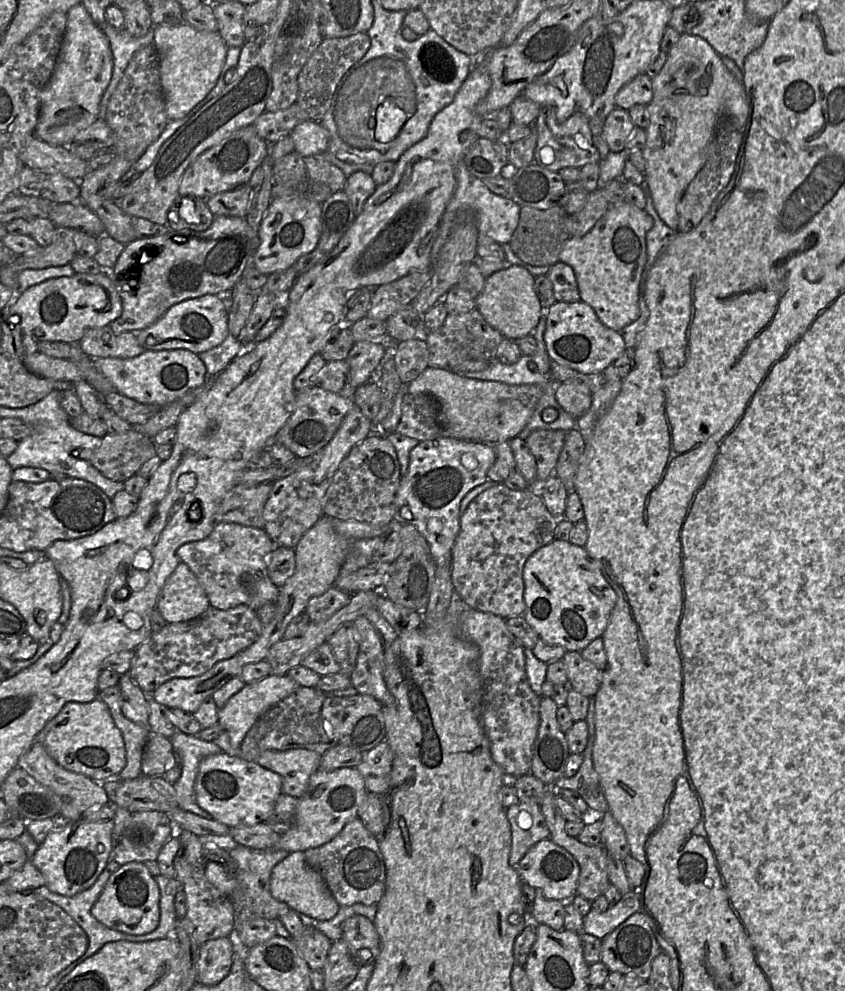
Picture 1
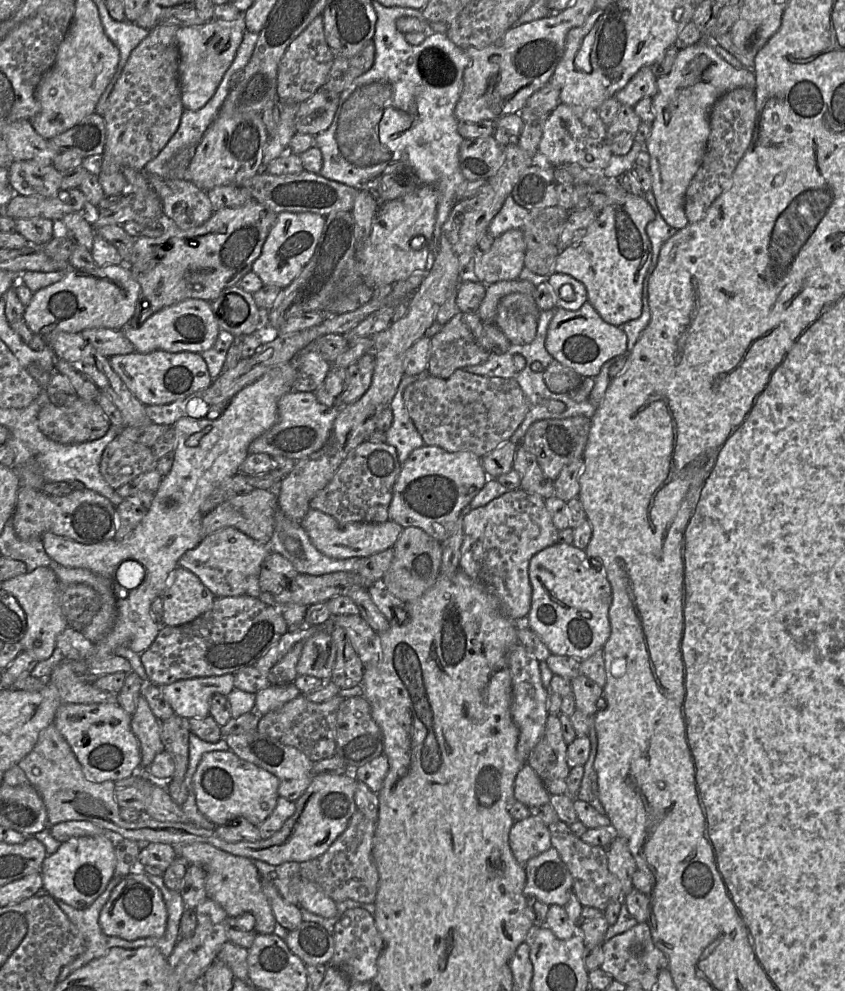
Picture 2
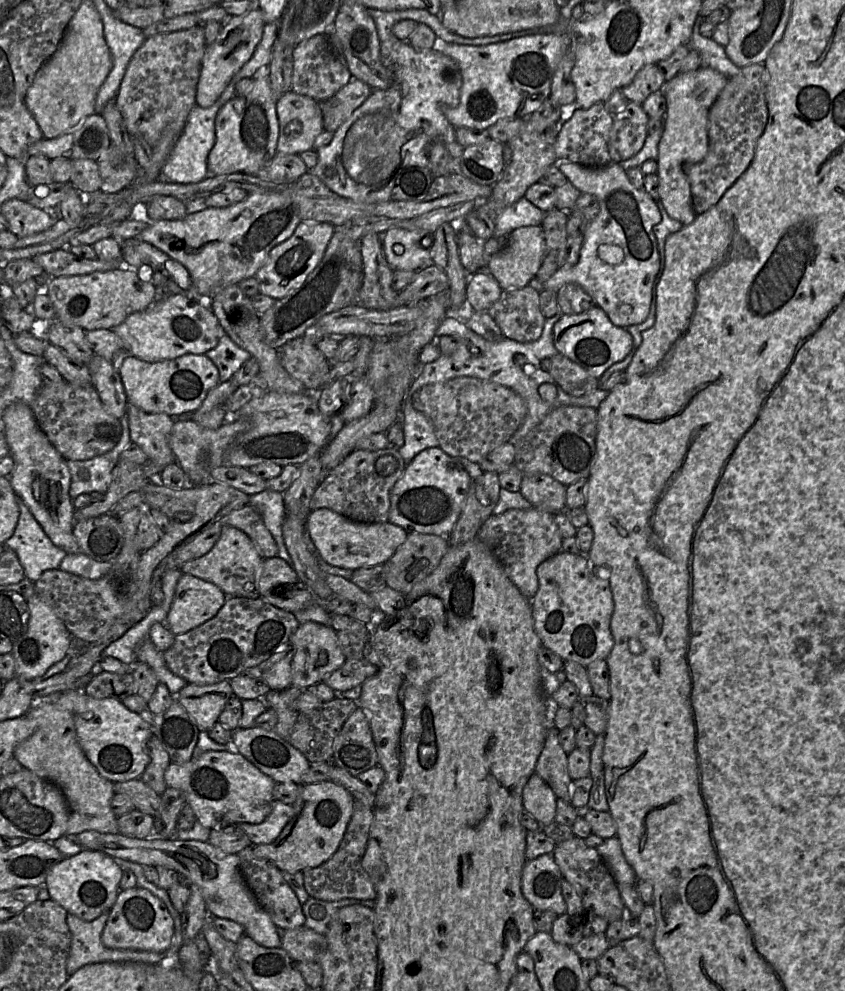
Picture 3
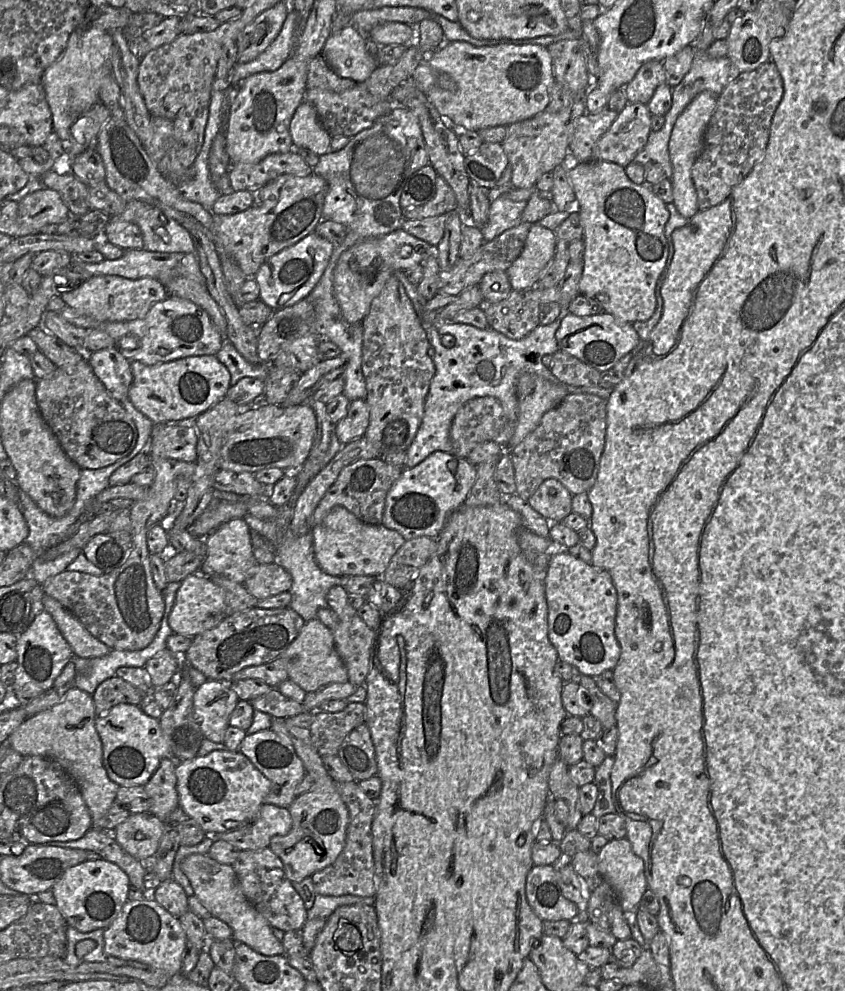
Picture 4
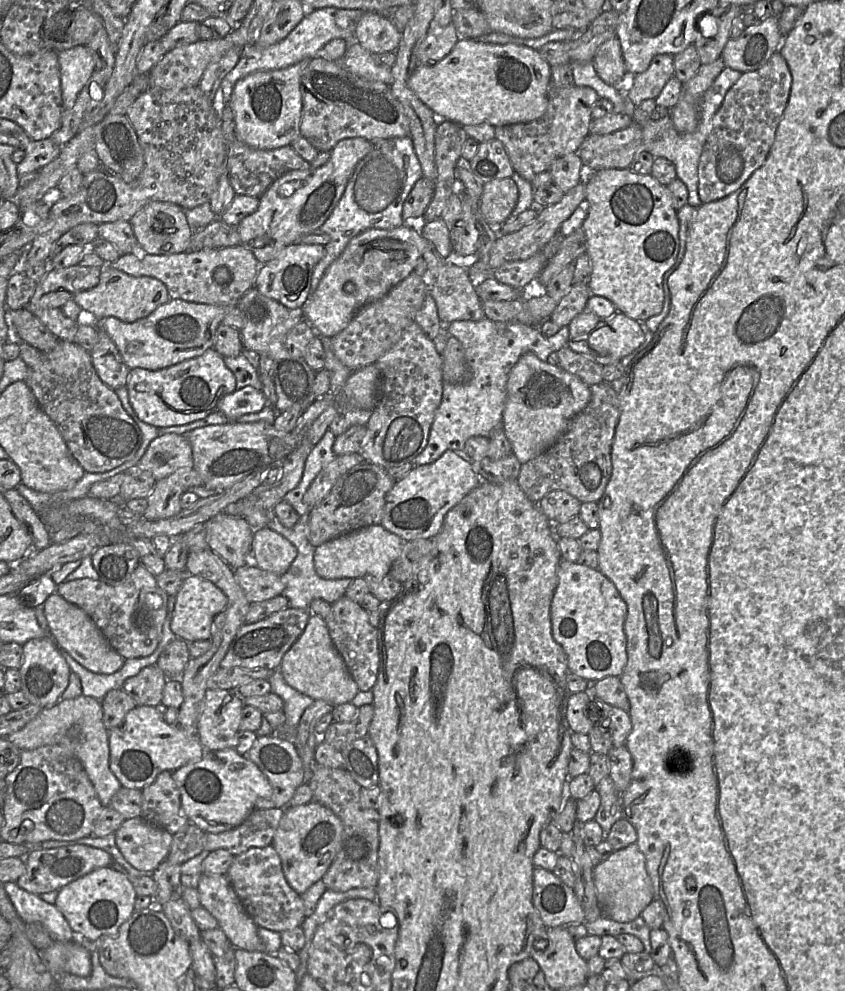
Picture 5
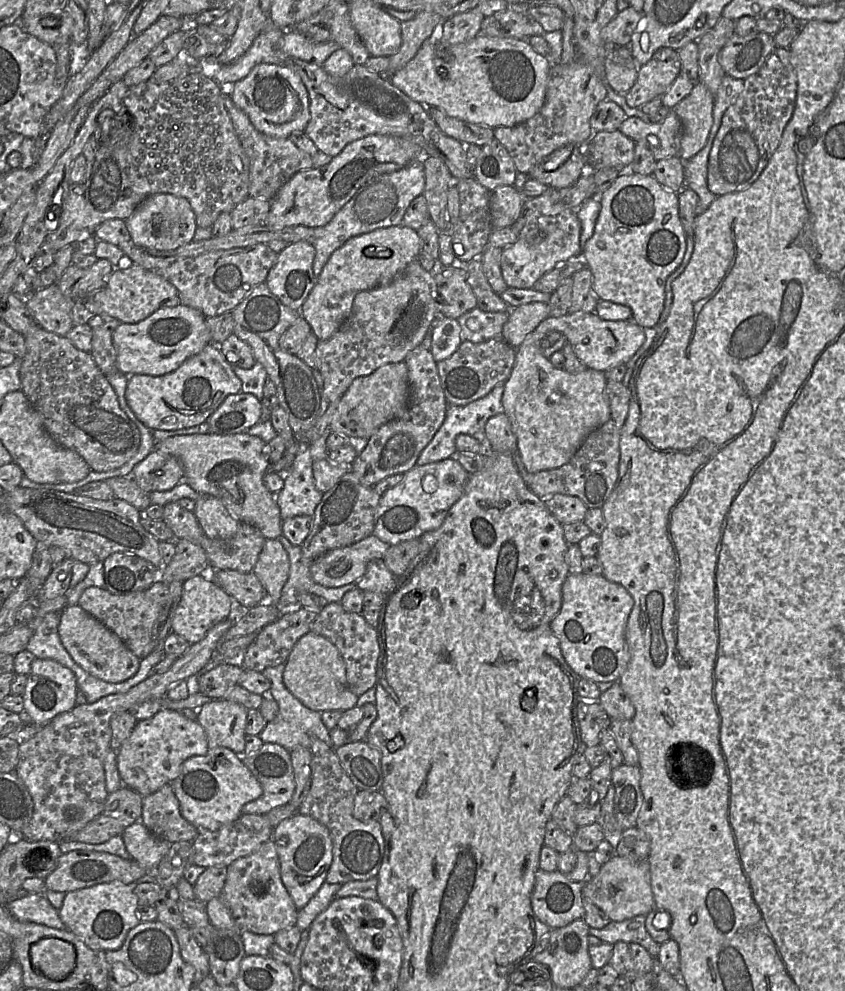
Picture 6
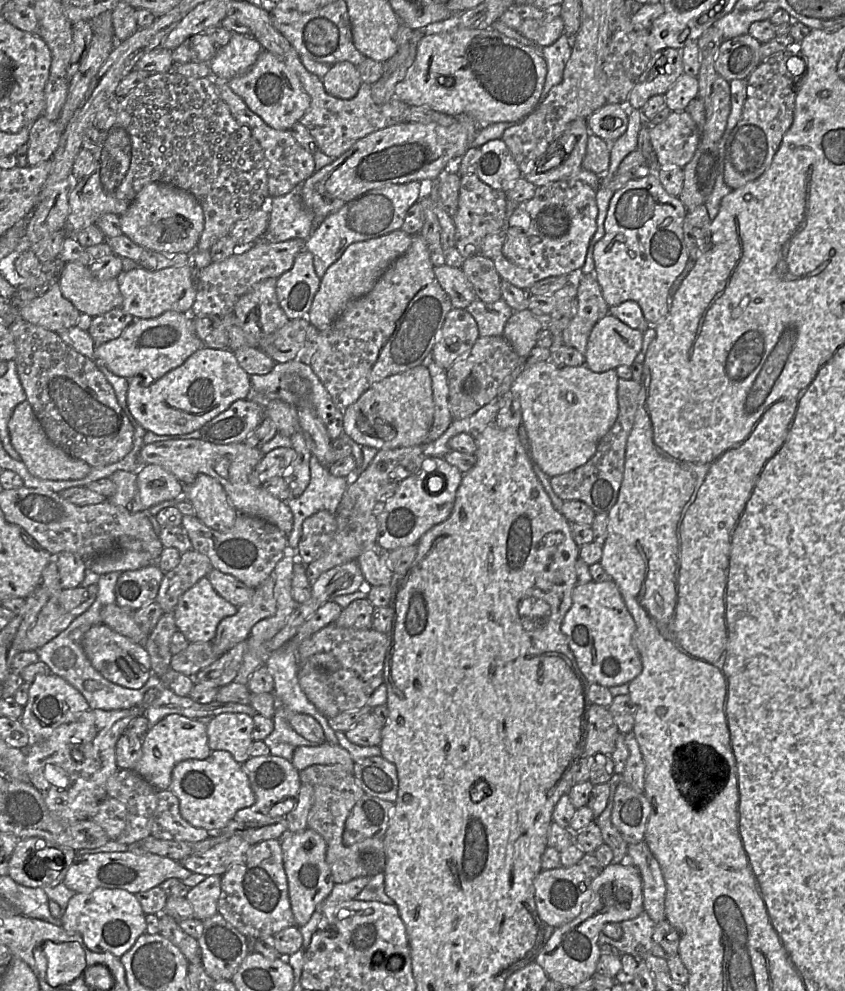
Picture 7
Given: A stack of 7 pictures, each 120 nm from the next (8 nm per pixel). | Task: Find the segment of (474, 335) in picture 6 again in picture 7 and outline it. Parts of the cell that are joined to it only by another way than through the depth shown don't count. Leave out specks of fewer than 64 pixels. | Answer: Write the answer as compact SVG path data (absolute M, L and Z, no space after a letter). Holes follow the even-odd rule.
M475 299L467 308L475 319L480 337L503 336L504 327L514 310L503 300L484 303Z

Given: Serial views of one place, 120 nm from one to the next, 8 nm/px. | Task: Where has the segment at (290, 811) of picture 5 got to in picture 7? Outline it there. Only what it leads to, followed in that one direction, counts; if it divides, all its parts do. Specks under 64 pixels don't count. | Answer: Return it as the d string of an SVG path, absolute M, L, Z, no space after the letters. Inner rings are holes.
M309 827L296 833L286 831L279 841L287 876L290 906L296 927L300 928L310 920L318 905L327 898L335 884L326 862L326 843L321 835Z

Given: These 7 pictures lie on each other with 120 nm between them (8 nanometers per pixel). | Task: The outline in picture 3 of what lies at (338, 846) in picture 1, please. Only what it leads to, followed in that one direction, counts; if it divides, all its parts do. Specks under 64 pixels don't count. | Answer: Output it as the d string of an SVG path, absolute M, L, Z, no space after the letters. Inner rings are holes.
M354 800L352 816L337 851L321 865L303 871L304 888L309 897L323 901L339 901L341 899L375 900L374 885L362 866L362 858L366 852L373 820L373 809Z

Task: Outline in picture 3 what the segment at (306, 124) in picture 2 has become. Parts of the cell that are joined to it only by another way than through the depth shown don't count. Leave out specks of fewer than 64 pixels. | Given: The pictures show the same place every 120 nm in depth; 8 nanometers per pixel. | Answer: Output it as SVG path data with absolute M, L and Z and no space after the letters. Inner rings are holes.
M352 79L334 96L321 104L324 130L336 131L371 95L373 89L365 82Z

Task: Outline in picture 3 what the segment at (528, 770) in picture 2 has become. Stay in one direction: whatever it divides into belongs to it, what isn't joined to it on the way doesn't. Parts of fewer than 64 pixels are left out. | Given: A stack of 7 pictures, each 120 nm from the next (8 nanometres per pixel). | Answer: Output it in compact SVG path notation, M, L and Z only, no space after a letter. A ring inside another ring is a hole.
M536 772L523 788L524 810L533 815L541 825L555 821L557 799L551 787Z

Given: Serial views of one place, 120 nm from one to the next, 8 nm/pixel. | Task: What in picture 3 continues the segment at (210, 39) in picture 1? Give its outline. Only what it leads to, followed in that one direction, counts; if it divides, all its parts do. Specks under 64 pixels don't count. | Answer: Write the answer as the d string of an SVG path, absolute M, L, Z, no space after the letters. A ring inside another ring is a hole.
M255 5L240 16L229 16L222 24L217 38L206 46L201 73L197 84L196 105L211 107L221 96L232 77L250 60L261 41L266 22L263 12Z

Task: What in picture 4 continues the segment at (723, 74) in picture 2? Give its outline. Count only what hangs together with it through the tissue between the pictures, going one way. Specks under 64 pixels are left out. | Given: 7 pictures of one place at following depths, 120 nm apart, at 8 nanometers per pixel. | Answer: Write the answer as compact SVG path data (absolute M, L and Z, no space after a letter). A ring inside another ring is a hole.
M703 91L698 94L677 118L669 139L668 150L672 165L670 180L673 187L673 204L685 218L692 218L699 210L691 169L703 150L704 135L715 110L718 96L710 91Z

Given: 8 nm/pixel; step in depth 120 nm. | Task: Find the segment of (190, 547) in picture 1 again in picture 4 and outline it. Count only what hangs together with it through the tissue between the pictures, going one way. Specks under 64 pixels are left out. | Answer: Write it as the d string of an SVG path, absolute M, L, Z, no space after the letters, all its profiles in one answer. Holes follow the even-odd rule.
M235 518L221 525L204 538L206 557L199 573L207 576L223 576L237 583L244 584L247 577L257 565L253 553L251 528L244 518Z

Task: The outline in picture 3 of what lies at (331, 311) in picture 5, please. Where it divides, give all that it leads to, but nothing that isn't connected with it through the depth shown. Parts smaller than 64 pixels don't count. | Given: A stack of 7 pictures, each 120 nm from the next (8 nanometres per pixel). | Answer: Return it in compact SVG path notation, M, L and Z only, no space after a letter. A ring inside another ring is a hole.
M391 228L381 235L381 245L393 270L417 271L430 264L432 234L423 230Z

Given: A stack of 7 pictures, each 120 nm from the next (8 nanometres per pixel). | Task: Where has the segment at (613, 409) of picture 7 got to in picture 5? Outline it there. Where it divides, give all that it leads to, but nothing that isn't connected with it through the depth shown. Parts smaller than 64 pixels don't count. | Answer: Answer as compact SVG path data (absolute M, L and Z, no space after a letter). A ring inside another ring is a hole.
M533 352L523 354L512 368L507 386L503 427L512 453L521 464L537 457L556 443L574 416L591 399L590 386L560 366L542 361Z

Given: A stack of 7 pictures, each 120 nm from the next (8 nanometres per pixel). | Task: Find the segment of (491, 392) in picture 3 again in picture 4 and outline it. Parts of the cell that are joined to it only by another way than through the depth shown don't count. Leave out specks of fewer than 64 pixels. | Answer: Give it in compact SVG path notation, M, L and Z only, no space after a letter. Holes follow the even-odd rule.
M493 396L476 397L466 402L456 413L450 438L452 454L467 458L479 444L494 440L505 424L501 402Z

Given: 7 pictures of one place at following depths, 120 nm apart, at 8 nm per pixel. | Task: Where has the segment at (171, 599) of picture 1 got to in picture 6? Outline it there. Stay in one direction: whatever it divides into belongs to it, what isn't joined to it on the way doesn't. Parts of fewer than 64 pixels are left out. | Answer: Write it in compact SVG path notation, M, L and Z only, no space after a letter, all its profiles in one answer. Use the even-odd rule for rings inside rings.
M210 575L191 577L184 582L181 600L172 621L172 632L182 636L190 645L196 644L204 639L217 623L225 620L234 608L233 598Z

